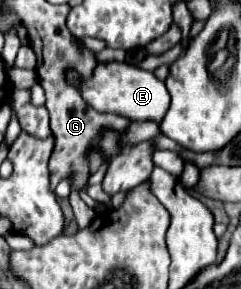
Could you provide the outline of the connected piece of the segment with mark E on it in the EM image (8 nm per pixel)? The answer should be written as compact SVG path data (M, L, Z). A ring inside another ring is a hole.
M105 61L97 63L91 77L81 77L75 69L67 69L65 79L69 85L75 85L85 99L87 105L91 105L97 111L109 111L119 113L123 117L129 117L131 121L161 121L167 107L169 107L169 95L165 89L165 83L159 81L151 71L145 71L137 65L125 63L125 61Z

